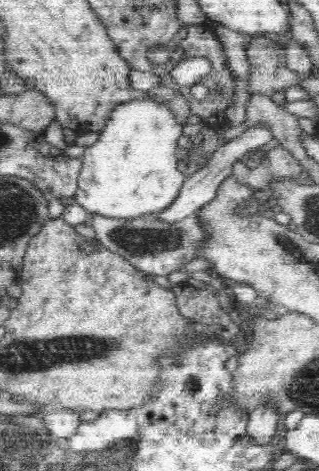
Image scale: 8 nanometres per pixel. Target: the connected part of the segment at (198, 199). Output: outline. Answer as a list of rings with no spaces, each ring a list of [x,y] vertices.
[[[258,125],[248,128],[246,132],[229,140],[227,143],[224,142],[223,144],[219,144],[212,154],[212,157],[209,158],[208,162],[206,162],[202,168],[198,168],[196,172],[188,174],[188,177],[185,178],[184,184],[182,185],[178,198],[175,202],[172,202],[170,207],[157,212],[157,217],[164,222],[180,222],[180,220],[188,218],[190,214],[193,214],[200,208],[206,206],[208,202],[212,202],[214,196],[216,196],[218,187],[222,184],[222,181],[228,175],[232,174],[232,164],[234,164],[236,160],[245,160],[248,153],[262,147],[264,144],[272,140],[272,138],[273,134],[268,128]]]

